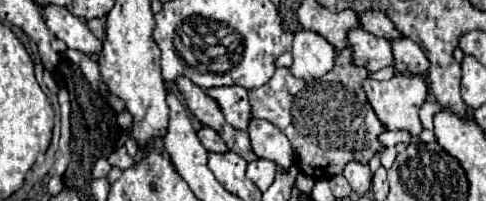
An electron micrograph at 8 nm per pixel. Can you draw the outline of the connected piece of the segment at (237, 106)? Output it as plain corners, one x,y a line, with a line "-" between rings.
228,85
228,87
208,87
204,89
208,97
212,97
218,107
222,109
226,121
236,129
246,129
250,121
250,103
248,103
248,91
240,85

